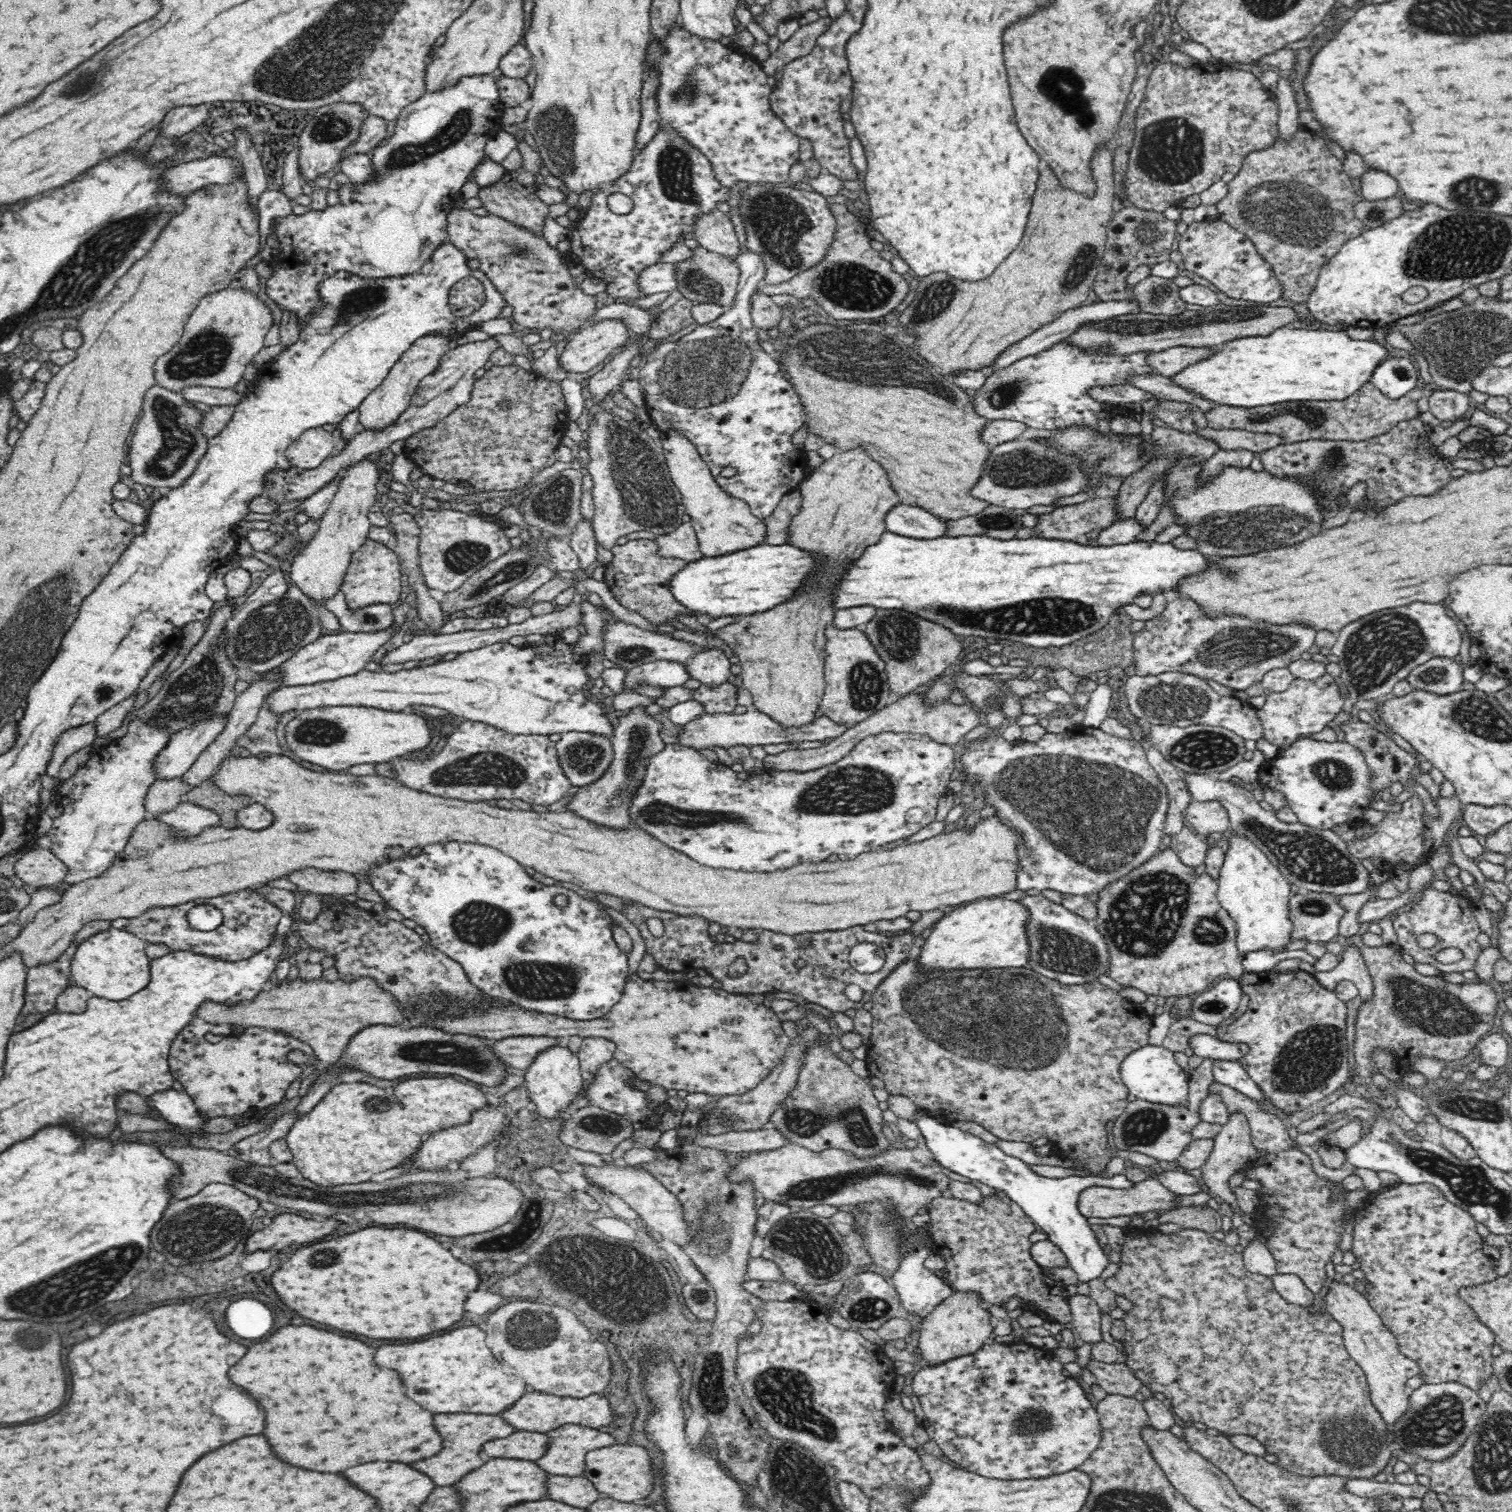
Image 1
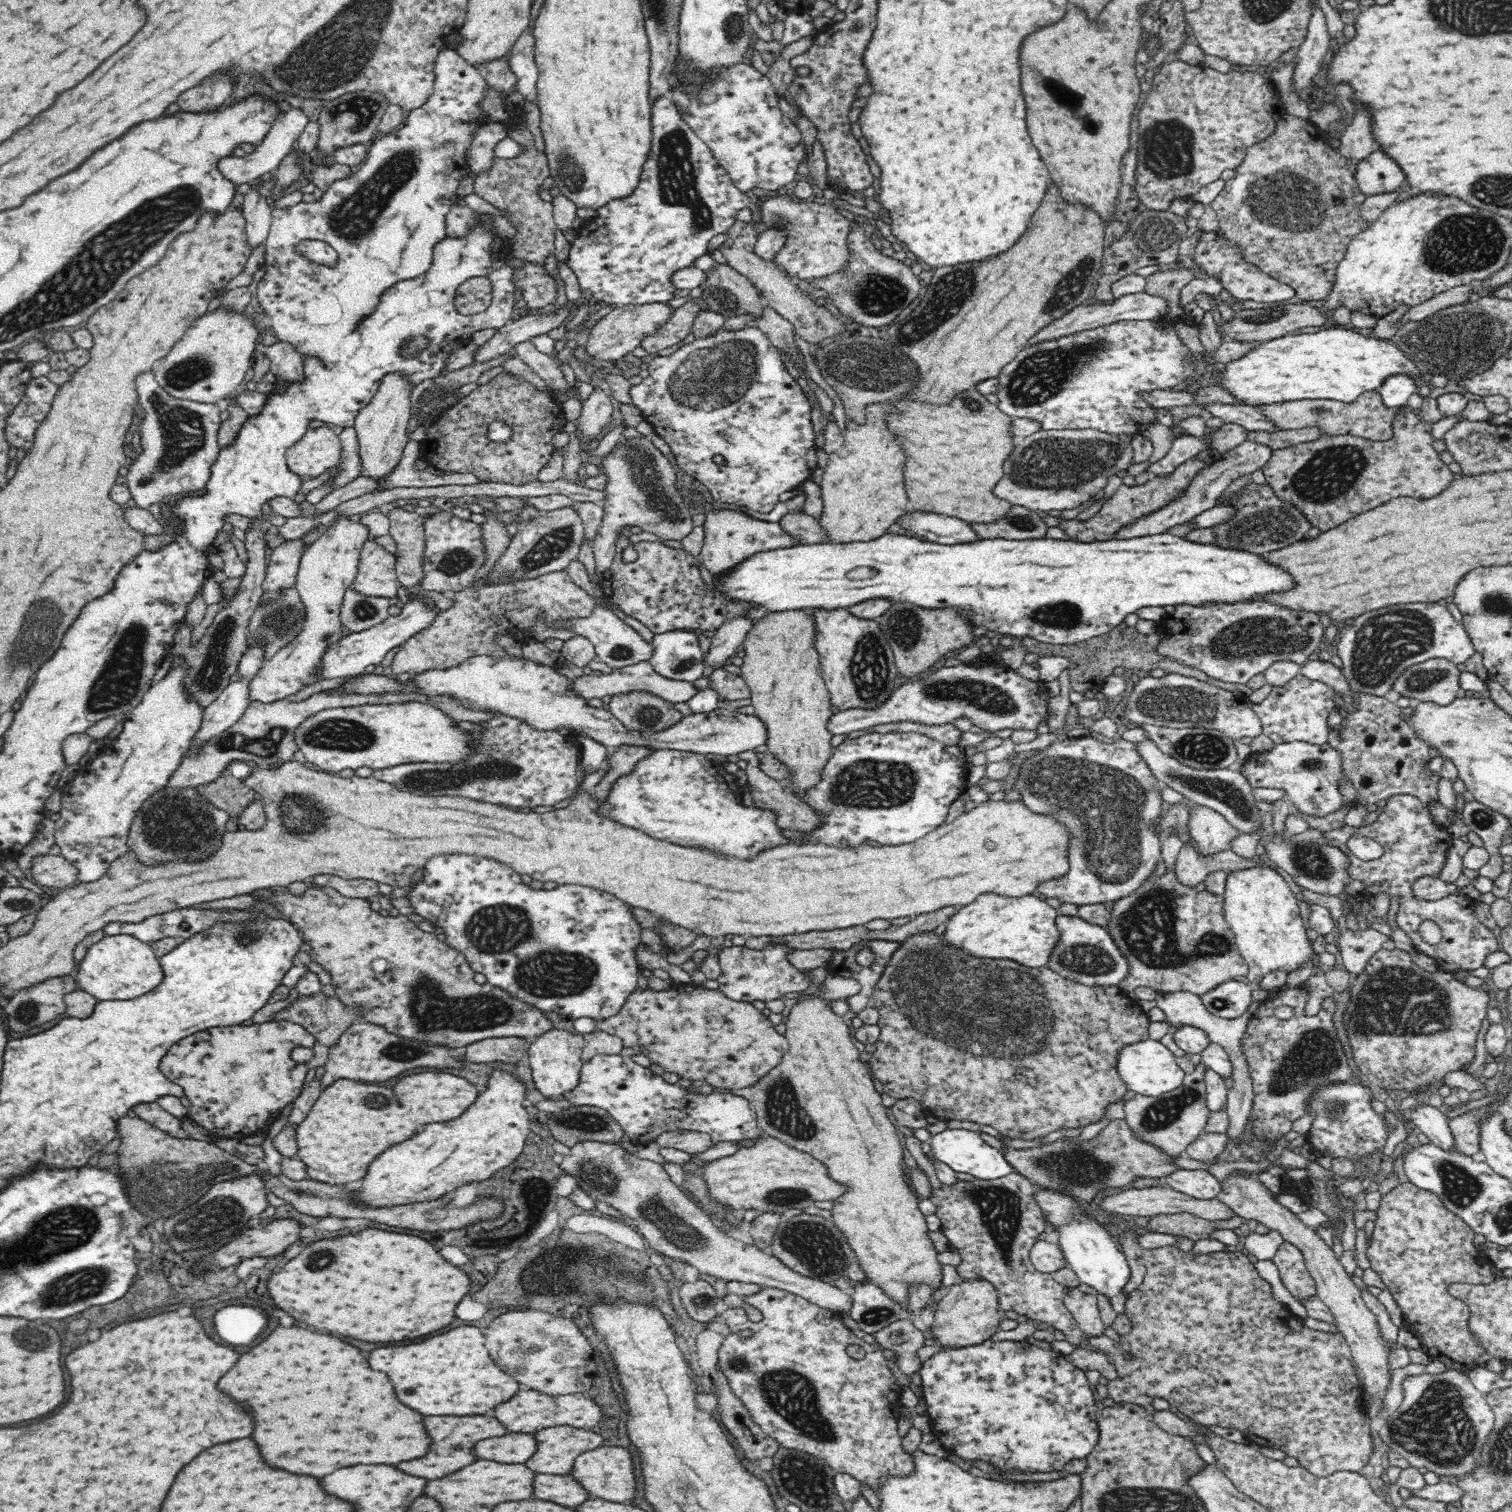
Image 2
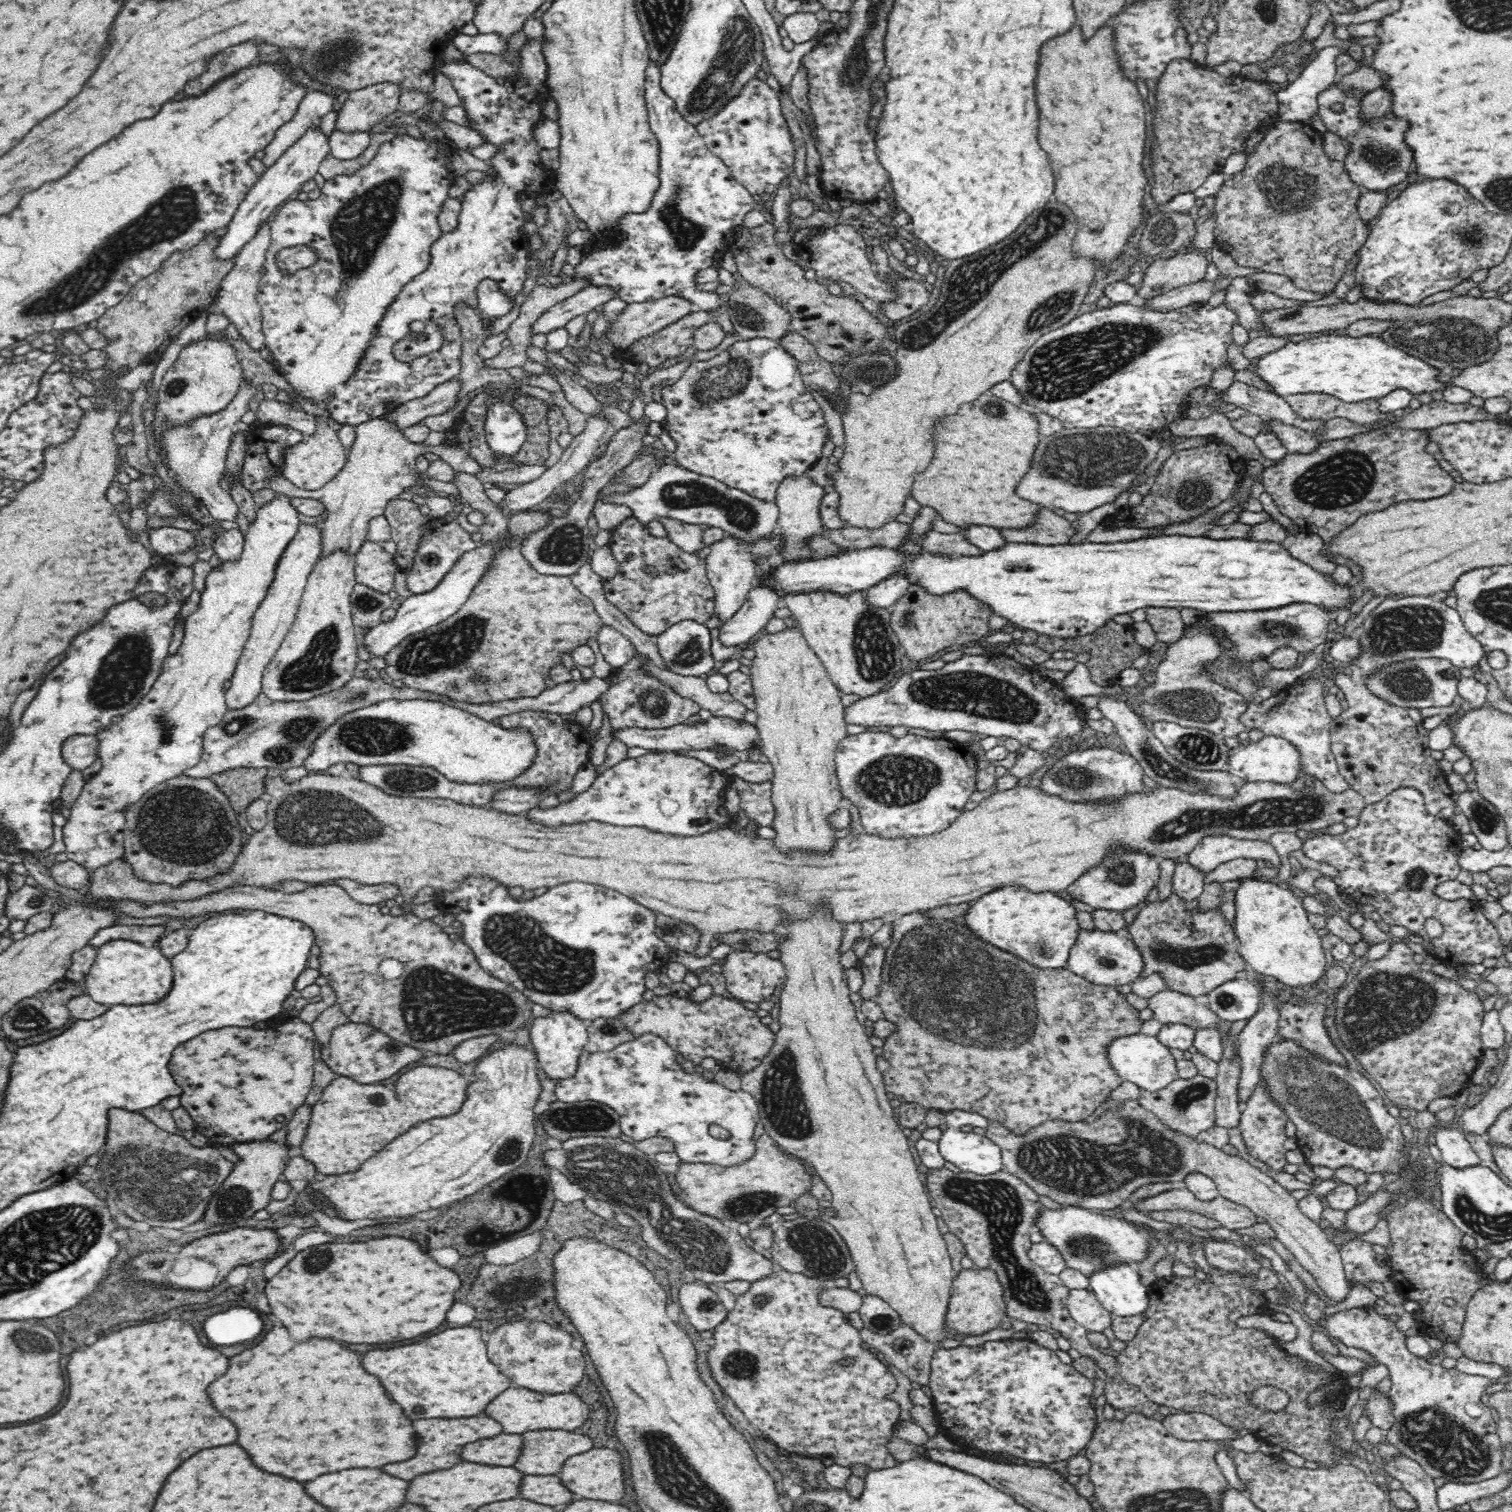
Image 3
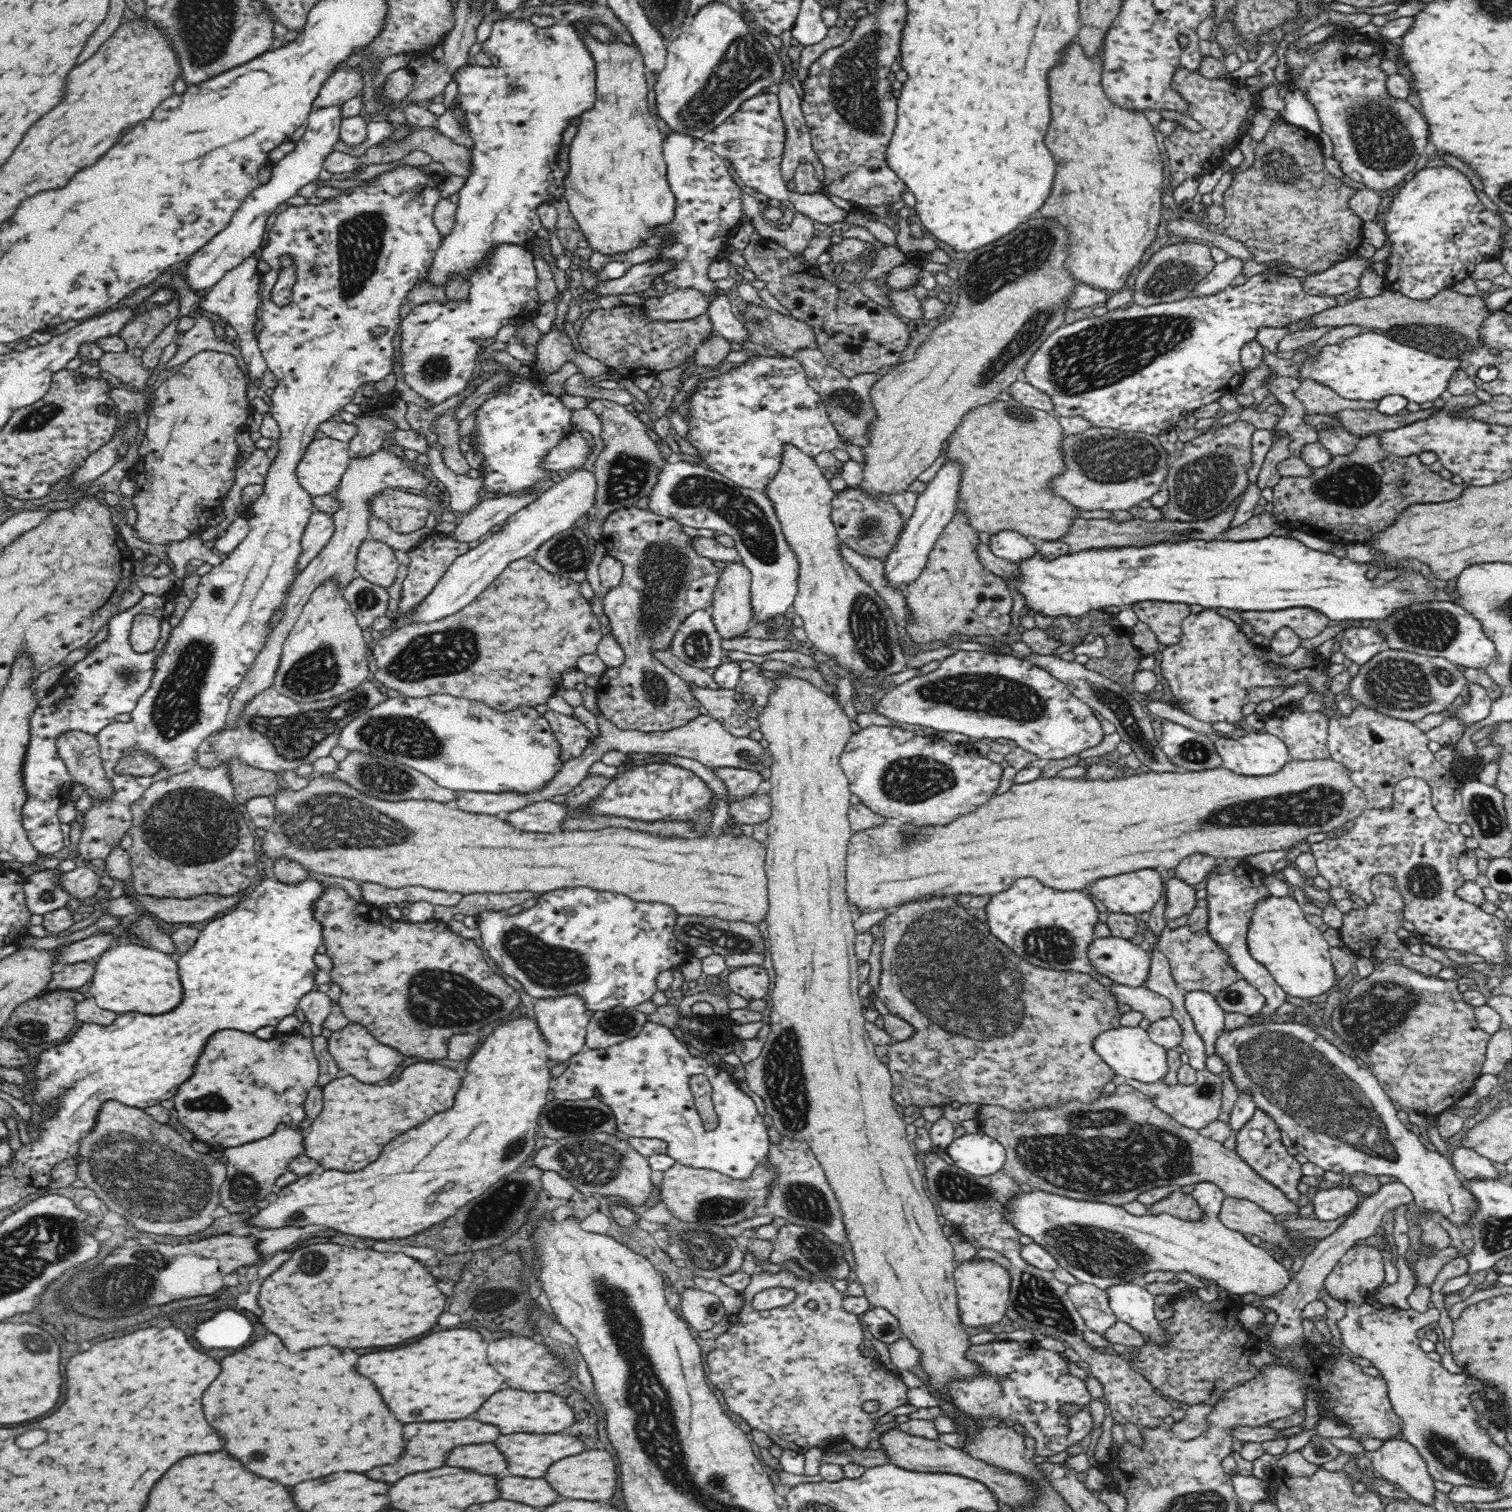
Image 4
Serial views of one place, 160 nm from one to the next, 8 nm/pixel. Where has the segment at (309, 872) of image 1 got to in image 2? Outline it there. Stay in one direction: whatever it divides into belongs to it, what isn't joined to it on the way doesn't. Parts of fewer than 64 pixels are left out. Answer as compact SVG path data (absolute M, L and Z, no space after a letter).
M328 874L314 875L310 884L316 887L330 887L336 889L342 896L351 899L364 899L368 896L378 894L377 881L368 880L366 878L340 878L339 876L328 876Z

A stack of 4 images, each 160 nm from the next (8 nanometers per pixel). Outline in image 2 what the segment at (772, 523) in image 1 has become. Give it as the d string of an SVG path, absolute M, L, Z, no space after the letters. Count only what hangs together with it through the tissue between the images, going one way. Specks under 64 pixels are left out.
M803 510L785 513L777 523L798 544L818 544L826 538L816 518Z

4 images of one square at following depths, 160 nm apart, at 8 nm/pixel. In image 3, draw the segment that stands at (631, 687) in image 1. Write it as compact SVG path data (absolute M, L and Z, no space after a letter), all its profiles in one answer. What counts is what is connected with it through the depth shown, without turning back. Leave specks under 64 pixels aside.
M681 620L657 635L656 645L664 669L682 676L700 677L717 668L710 653L710 641L705 624Z

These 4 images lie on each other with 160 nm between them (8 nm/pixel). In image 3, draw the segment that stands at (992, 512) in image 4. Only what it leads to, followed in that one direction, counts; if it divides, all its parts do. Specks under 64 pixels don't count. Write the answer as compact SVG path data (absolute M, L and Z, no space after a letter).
M992 391L982 392L976 400L960 404L954 414L934 420L930 438L934 443L934 460L914 479L911 496L922 508L934 509L934 513L941 516L944 522L958 527L974 524L1000 529L1022 528L1034 524L1036 512L1040 507L1015 495L1014 486L1028 472L1030 454L1034 454L1034 448L1040 438L1038 423L1032 413L1002 400Z

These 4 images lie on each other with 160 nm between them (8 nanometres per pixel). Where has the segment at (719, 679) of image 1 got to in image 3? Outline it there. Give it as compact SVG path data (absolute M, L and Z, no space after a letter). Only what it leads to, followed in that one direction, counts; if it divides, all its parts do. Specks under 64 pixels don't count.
M753 586L749 591L748 600L742 603L728 620L724 620L719 628L718 640L724 646L747 646L760 635L780 598L770 587Z

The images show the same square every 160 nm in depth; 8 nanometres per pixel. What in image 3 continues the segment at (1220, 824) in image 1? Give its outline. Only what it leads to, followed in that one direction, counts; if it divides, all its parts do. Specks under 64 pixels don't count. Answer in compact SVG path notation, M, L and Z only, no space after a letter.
M1210 834L1188 854L1188 862L1202 870L1212 872L1221 862L1236 858L1262 859L1278 866L1281 862L1276 850L1264 840L1234 838L1227 834Z

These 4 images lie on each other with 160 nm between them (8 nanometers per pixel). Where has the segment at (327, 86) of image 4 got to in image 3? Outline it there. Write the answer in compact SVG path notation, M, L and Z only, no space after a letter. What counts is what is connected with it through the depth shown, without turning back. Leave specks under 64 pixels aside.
M308 91L300 100L296 114L282 124L275 132L274 140L262 150L264 156L260 159L267 169L272 166L310 127L314 127L319 118L332 110L334 98L320 91Z

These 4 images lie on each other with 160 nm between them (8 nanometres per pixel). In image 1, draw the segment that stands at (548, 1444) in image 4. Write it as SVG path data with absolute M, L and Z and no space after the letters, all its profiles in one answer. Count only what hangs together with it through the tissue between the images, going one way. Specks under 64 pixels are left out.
M564 1424L548 1436L548 1452L536 1464L548 1474L556 1476L582 1476L584 1460L590 1450L616 1444L616 1440L608 1431L580 1424Z

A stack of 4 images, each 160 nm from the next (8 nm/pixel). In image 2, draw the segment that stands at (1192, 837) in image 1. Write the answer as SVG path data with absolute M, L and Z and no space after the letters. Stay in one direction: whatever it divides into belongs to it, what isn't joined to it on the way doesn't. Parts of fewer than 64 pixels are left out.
M1187 837L1185 838L1185 842L1174 863L1174 869L1181 883L1188 886L1196 886L1198 882L1205 880L1208 872L1212 872L1212 870L1225 870L1228 872L1236 870L1236 868L1257 866L1263 863L1263 859L1259 857L1242 859L1242 857L1236 855L1232 850L1202 855L1198 851L1198 848L1190 844Z

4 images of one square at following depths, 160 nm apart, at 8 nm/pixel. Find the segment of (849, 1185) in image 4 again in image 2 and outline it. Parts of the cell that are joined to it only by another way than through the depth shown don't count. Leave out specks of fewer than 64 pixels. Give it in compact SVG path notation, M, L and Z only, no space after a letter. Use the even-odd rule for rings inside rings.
M812 609L782 610L774 614L770 611L762 618L753 620L742 642L745 655L740 677L749 688L751 705L756 716L768 729L768 752L782 761L792 773L783 785L787 791L806 791L813 788L821 780L822 768L833 756L833 748L830 746L833 735L827 730L828 720L833 716L832 705L829 690L824 682L820 655L815 647L816 633ZM824 998L798 1001L790 1010L788 1019L784 1020L787 1028L785 1037L790 1048L781 1063L753 1087L732 1092L750 1101L765 1135L811 1154L826 1165L830 1178L850 1184L850 1192L844 1193L834 1202L832 1222L846 1236L855 1253L853 1258L866 1271L867 1278L876 1283L889 1298L904 1304L908 1286L914 1284L912 1280L919 1280L934 1288L941 1286L943 1266L938 1264L937 1251L928 1239L925 1216L918 1210L920 1199L906 1180L902 1159L903 1137L886 1116L886 1107L882 1105L880 1093L874 1089L868 1064L858 1059L860 1052L852 1042L850 1026L830 1010L826 1001Z

